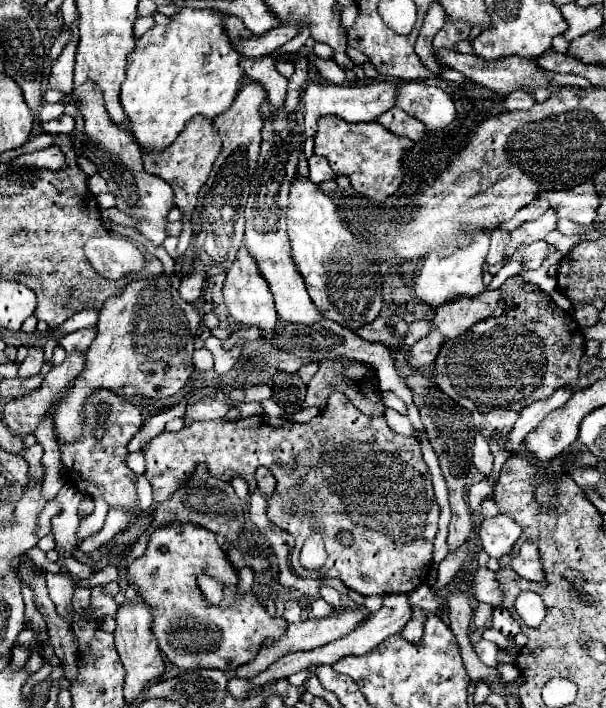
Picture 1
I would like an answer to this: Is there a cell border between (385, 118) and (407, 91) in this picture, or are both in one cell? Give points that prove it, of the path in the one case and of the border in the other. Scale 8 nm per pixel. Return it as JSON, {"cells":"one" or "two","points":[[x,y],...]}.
{"cells":"two","points":[[395,106],[398,109],[401,109],[402,111],[408,113],[408,115],[415,117],[416,119],[418,119],[418,121],[424,123],[429,132]]}

